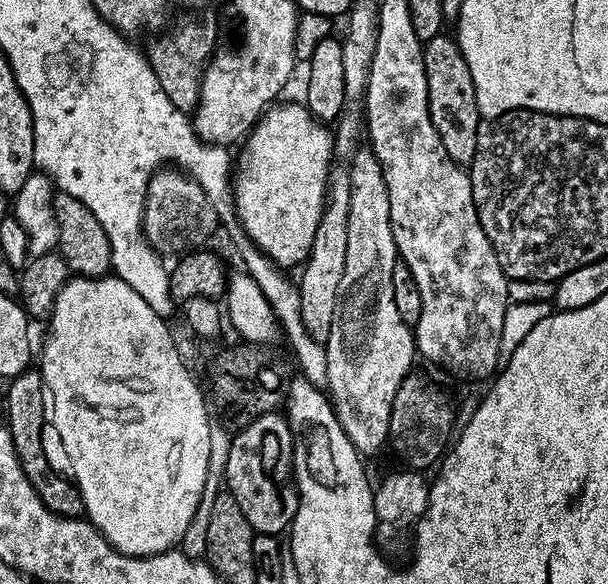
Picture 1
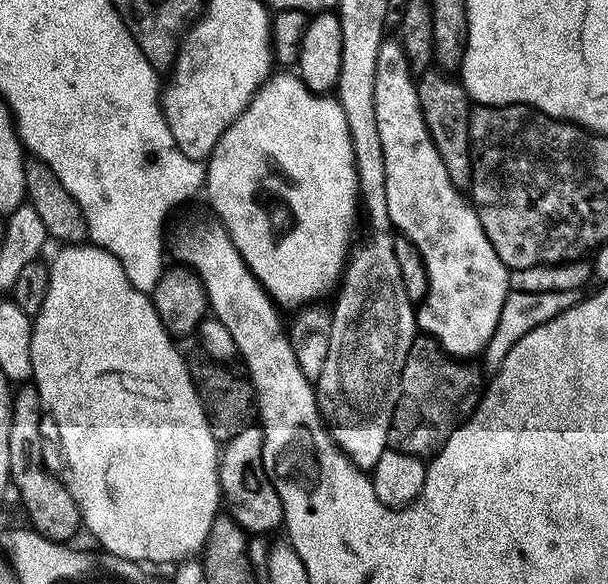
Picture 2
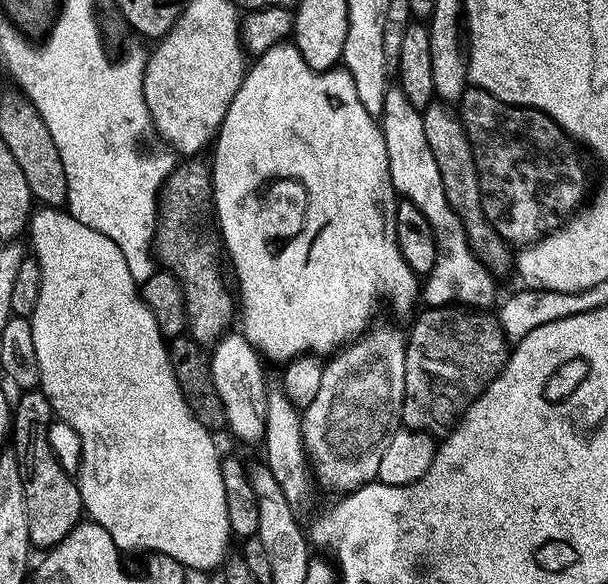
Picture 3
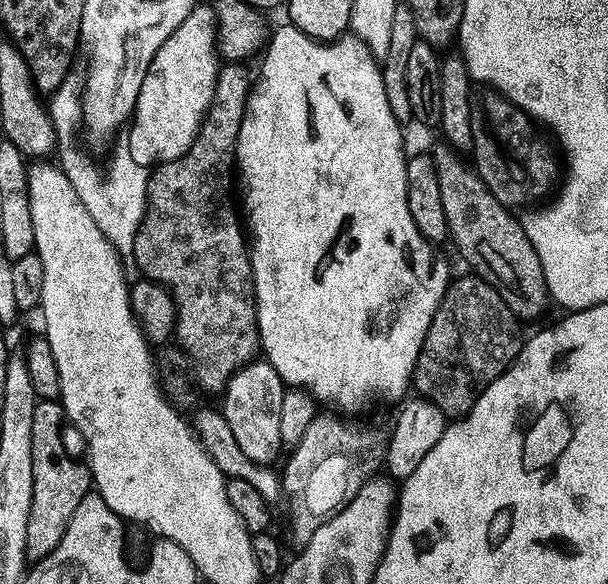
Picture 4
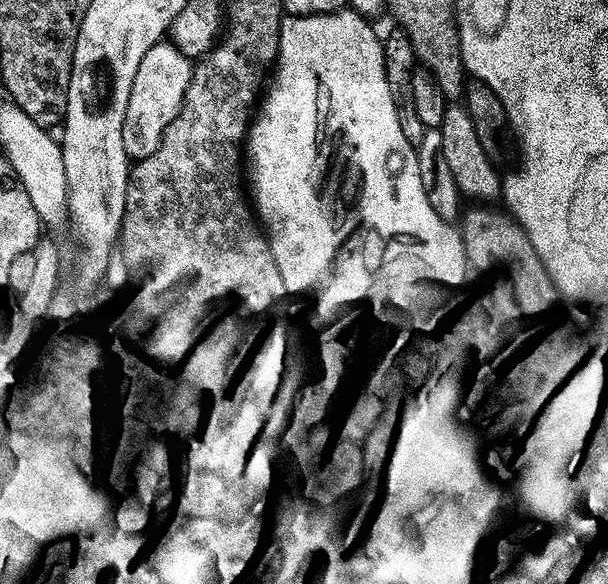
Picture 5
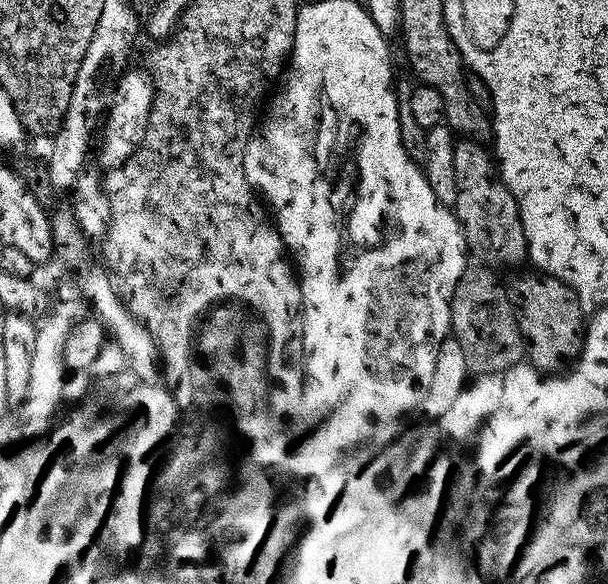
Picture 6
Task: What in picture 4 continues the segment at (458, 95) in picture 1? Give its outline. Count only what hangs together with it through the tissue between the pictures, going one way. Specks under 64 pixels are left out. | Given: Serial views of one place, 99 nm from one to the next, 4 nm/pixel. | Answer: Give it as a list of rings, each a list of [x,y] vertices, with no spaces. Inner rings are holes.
[[[443,142],[437,144],[436,149],[431,149],[430,155],[438,174],[438,188],[442,190],[442,210],[446,210],[451,243],[456,243],[461,258],[472,267],[469,269],[500,295],[502,302],[506,302],[506,306],[515,316],[524,322],[538,319],[547,310],[548,304],[550,305],[550,297],[546,278],[542,274],[542,262],[538,262],[538,254],[534,250],[530,238],[526,238],[523,223],[517,217],[515,220],[512,217],[515,215],[505,208],[502,202],[498,202],[498,198],[494,198],[494,194],[490,194],[490,190],[482,182],[475,167],[461,153],[450,147],[449,144]]]

